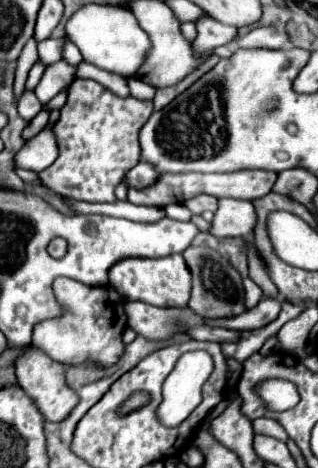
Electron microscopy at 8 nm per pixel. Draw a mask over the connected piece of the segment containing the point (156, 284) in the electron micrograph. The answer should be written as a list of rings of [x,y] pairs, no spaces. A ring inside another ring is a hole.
[[[168,255],[160,259],[124,259],[110,269],[110,285],[120,289],[128,301],[144,301],[156,307],[184,307],[190,297],[192,277],[182,255]]]

